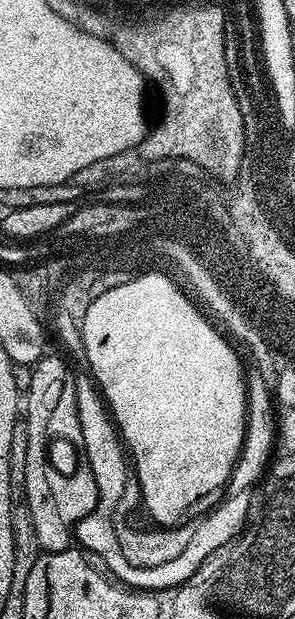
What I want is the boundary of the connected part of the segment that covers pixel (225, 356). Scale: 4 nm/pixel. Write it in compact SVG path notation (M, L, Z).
M151 269L146 274L136 276L127 284L117 285L115 289L109 289L107 293L101 294L101 297L97 297L89 305L89 311L85 313L83 341L84 351L88 355L89 371L95 374L94 382L105 400L110 414L121 432L122 442L133 460L133 471L139 477L142 506L147 506L148 513L156 519L154 522L160 528L170 528L176 526L183 519L181 518L183 514L186 516L190 512L193 501L205 497L205 493L218 492L219 486L222 483L224 486L230 480L231 471L235 468L235 460L239 458L239 452L243 449L247 421L247 388L245 386L245 370L243 371L242 365L239 364L238 353L227 344L228 336L194 302L191 304L183 296L184 288L175 279L176 284L169 276L158 275L155 271L155 269Z

